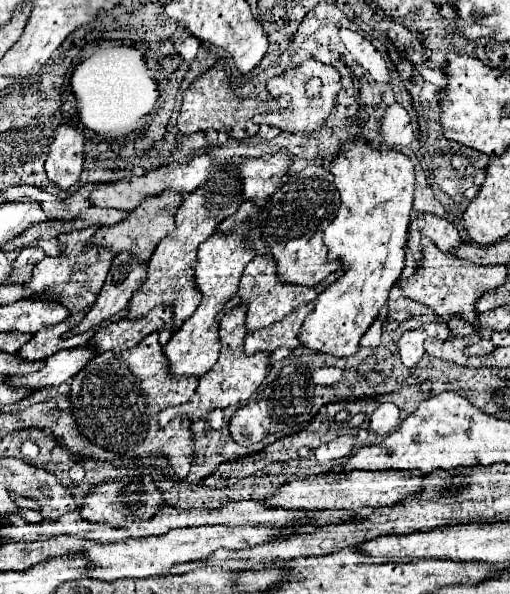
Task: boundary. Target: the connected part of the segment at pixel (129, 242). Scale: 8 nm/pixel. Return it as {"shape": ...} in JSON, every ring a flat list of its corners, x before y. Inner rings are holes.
{"shape":[[167,192,167,194,159,194,159,196,151,196,147,198,145,202,141,202,135,210,129,212,129,216,115,224,115,226,103,226,99,228,93,238,91,238,91,246,101,246,101,248,109,248,113,254,121,254,121,252,129,252,133,254,141,264,147,262,155,250,155,246,159,244,161,238,165,238,173,228,175,228,175,222,173,222,173,216,177,212,181,204,181,194,175,194,175,192]]}

